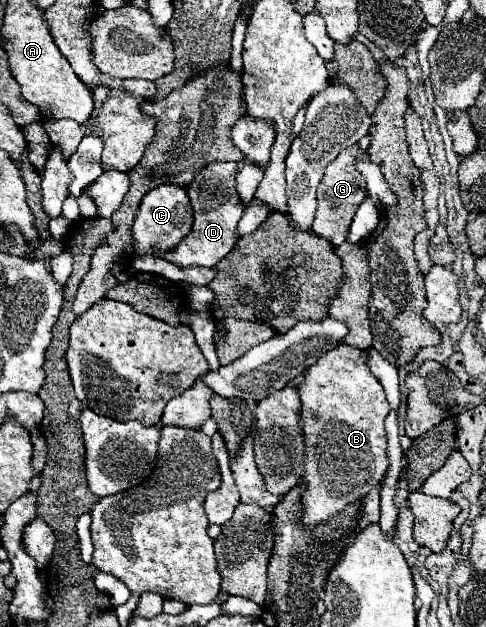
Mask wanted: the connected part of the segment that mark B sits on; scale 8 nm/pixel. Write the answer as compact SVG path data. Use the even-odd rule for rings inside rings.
M339 345L327 351L313 363L301 377L299 399L301 399L301 417L299 425L303 429L303 437L307 443L305 459L303 459L303 479L301 483L307 487L305 495L301 495L301 523L307 531L315 531L315 527L327 523L333 515L343 511L347 505L361 501L369 491L381 483L389 461L387 461L387 437L383 421L391 411L385 391L381 383L371 375L367 367L367 353L349 345Z

